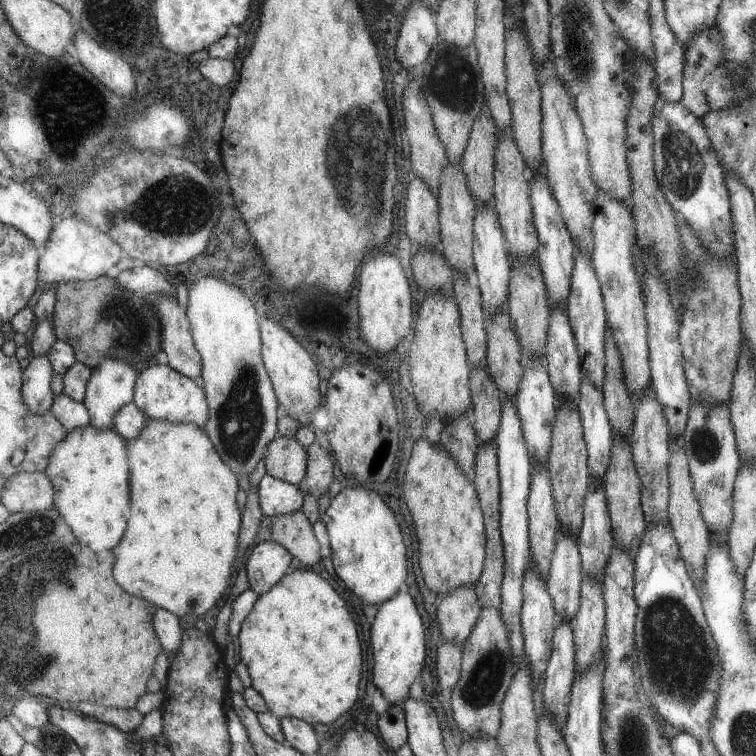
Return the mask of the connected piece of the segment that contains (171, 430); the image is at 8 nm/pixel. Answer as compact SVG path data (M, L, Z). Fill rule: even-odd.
M147 418L141 432L134 439L126 441L126 456L130 466L130 478L127 478L127 482L130 482L131 522L127 522L123 538L121 538L117 548L112 549L115 555L112 566L114 579L118 581L119 586L126 593L151 602L157 609L168 610L178 618L184 614L192 614L198 618L215 604L215 600L227 588L231 565L235 560L237 530L239 530L239 518L241 518L241 514L235 506L235 492L237 492L240 485L237 484L235 472L219 456L206 432L194 424L177 424L166 420Z

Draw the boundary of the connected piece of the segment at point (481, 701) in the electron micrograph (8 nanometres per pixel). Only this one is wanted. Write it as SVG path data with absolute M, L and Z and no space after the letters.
M496 608L481 609L473 630L460 649L463 656L460 660L460 671L449 698L453 720L463 738L481 735L494 738L501 726L502 700L516 672L509 634Z

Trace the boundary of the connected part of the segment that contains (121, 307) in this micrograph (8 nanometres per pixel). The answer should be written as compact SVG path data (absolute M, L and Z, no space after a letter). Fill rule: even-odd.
M105 275L86 281L67 281L54 288L55 302L50 321L57 339L68 342L75 361L92 370L103 359L119 359L125 364L149 362L161 350L161 322L149 300L122 289Z

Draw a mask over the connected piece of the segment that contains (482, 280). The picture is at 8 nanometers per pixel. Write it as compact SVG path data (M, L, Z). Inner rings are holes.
M490 200L487 205L478 208L473 222L473 263L474 281L477 287L482 290L482 303L484 311L489 310L488 318L495 315L501 309L501 302L505 302L507 294L507 280L510 280L509 262L505 256L503 248L504 234L501 230L497 213L494 211L494 200Z

